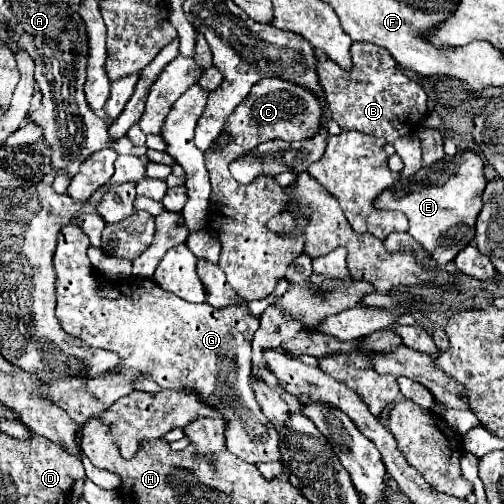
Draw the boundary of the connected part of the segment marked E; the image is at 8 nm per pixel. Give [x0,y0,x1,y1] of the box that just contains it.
[374,149,486,265]

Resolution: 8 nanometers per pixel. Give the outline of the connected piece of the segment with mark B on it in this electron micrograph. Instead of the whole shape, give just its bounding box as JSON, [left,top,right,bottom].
[318,41,428,143]

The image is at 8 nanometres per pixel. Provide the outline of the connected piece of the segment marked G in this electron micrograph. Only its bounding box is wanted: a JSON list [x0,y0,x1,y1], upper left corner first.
[54,223,280,465]

